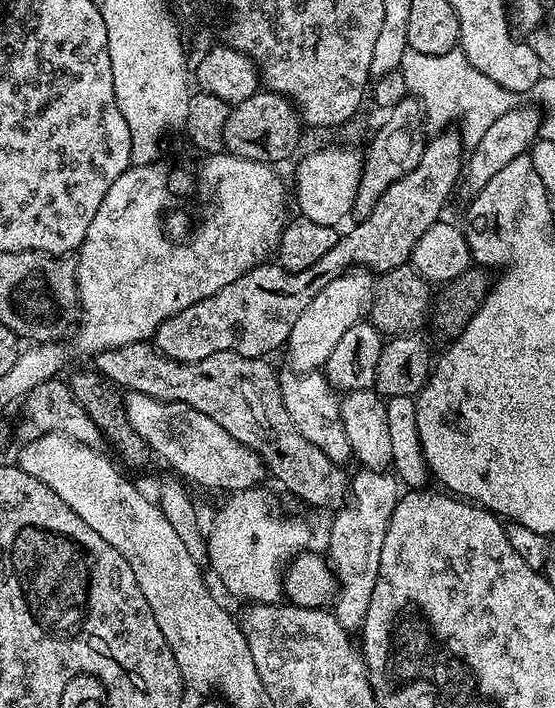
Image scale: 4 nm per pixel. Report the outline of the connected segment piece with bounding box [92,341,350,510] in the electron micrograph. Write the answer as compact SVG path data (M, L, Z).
M142 341L96 354L95 370L124 390L140 392L167 403L185 403L218 422L240 443L256 451L274 478L288 492L316 508L336 510L349 499L350 476L318 446L306 442L290 422L286 402L282 402L280 376L267 359L237 352L210 354L198 362L178 362L163 356L155 345Z

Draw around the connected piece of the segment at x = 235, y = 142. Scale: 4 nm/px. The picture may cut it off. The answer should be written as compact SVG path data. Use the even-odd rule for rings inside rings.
M258 90L246 102L231 105L226 118L224 147L233 156L244 160L263 160L277 162L284 160L296 148L300 140L302 121L287 96L276 92Z

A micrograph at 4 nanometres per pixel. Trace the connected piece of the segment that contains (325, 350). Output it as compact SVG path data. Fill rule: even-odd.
M349 270L341 274L337 280L330 282L302 310L302 318L294 322L294 330L290 330L290 338L286 345L288 365L291 371L297 374L315 372L323 369L324 363L330 358L334 346L338 346L342 334L350 330L350 326L361 323L366 312L366 305L371 301L374 276L368 270Z

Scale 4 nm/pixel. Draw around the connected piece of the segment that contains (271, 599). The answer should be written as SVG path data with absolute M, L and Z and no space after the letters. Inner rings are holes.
M259 487L234 492L220 508L220 513L212 520L212 529L208 528L209 569L236 596L245 596L248 602L258 604L278 604L282 600L282 565L293 554L299 553L308 540L308 528L300 520L291 520L288 516L279 516L272 510L268 496Z

